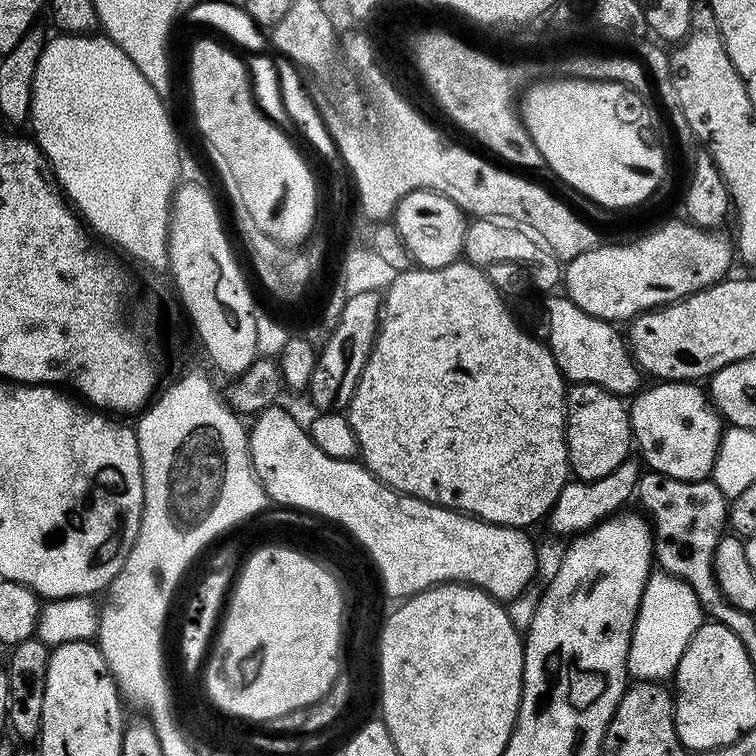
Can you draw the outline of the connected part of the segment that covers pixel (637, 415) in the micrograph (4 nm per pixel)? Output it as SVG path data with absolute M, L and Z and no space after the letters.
M656 382L653 385L635 393L627 405L632 439L638 452L640 448L639 459L651 471L670 478L709 479L719 452L722 417L712 407L707 391L696 382Z

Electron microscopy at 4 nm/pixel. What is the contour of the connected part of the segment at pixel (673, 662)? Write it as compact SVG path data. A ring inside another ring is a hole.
M657 571L649 576L642 594L628 651L628 670L637 681L664 682L675 673L678 662L702 623L702 609L694 590L684 580Z

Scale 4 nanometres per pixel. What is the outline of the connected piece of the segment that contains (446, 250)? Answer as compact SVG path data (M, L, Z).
M424 189L404 195L393 212L392 224L419 267L440 269L455 263L463 253L467 215L456 203L437 192Z

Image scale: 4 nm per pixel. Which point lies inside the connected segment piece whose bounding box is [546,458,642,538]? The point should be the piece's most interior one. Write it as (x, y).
(583, 503)

